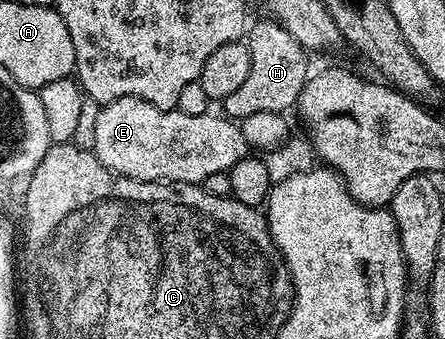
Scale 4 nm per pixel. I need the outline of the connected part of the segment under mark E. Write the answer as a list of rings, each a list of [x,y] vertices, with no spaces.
[[[119,98],[103,103],[97,110],[90,149],[104,169],[122,178],[203,184],[206,176],[231,170],[250,150],[239,125],[219,113],[186,116],[178,109],[154,108],[141,98]]]

